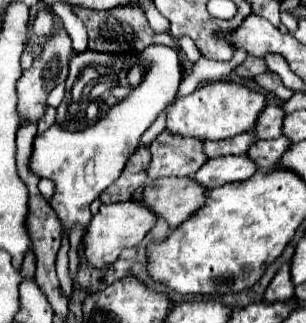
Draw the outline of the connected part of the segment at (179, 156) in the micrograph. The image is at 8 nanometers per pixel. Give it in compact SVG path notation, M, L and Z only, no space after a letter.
M164 130L152 142L152 162L148 166L150 178L164 176L192 176L208 160L204 154L204 140L192 136L172 134Z

